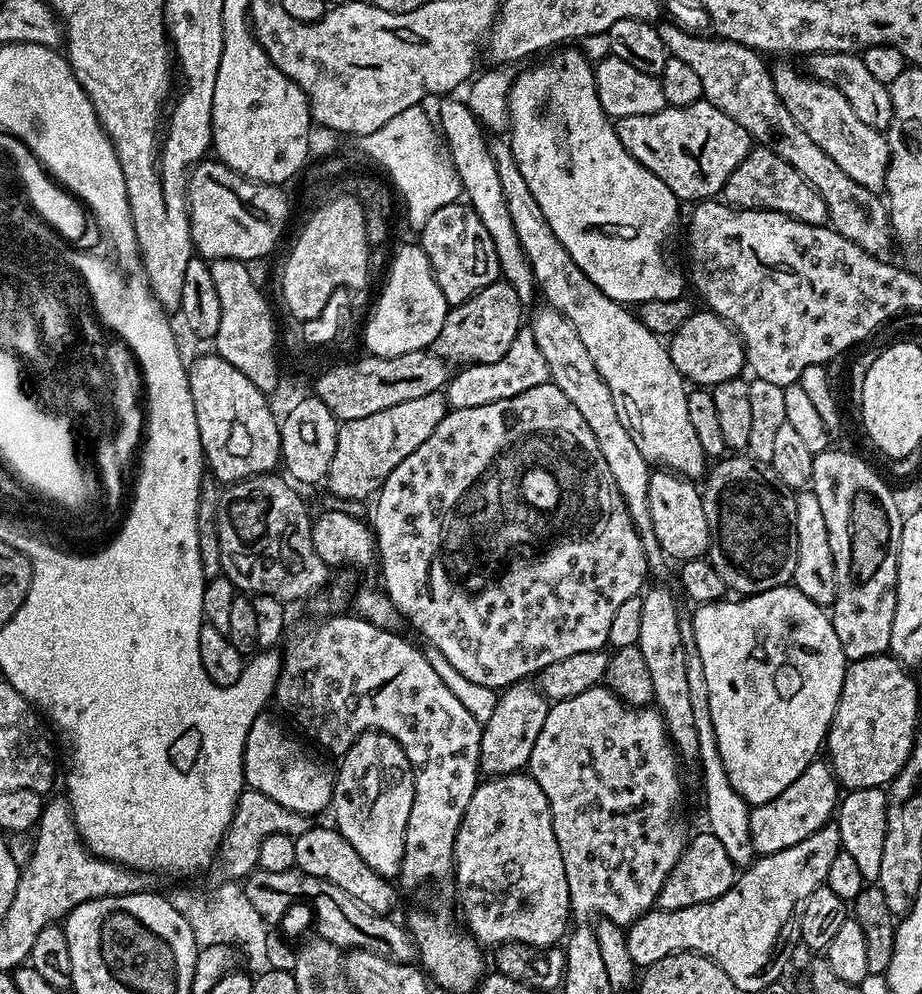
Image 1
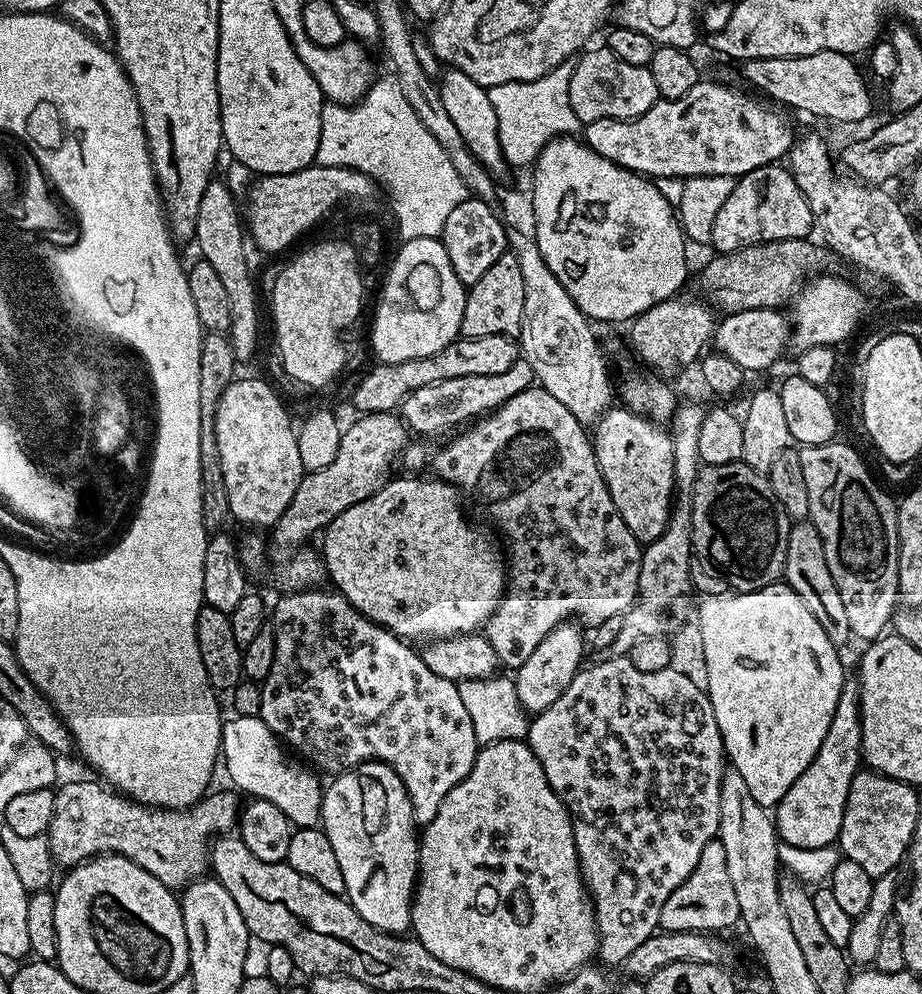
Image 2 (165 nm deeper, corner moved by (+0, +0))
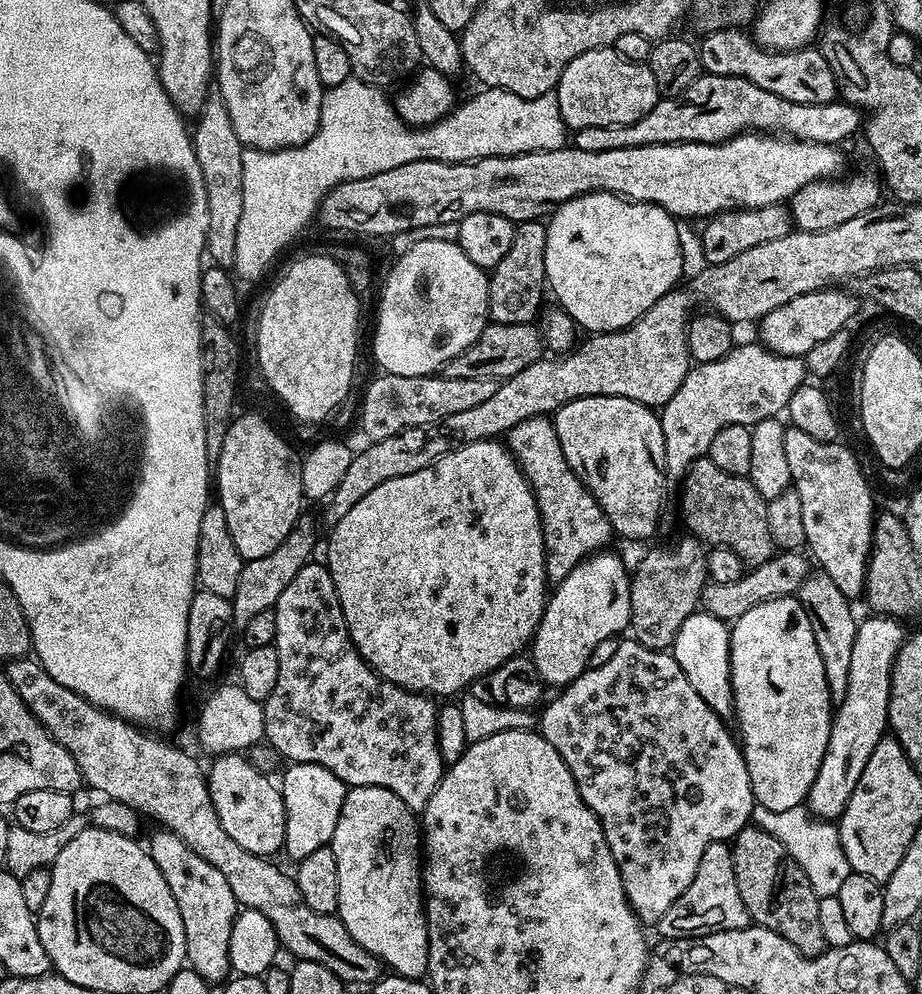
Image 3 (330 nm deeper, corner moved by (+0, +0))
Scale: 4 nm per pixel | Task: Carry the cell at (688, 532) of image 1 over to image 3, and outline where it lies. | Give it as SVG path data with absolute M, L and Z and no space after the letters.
M591 396L566 402L554 413L558 440L566 462L576 476L582 477L584 485L602 506L606 518L612 523L613 533L628 540L648 540L660 524L660 507L664 504L664 439L660 417L647 404L639 404L630 398Z

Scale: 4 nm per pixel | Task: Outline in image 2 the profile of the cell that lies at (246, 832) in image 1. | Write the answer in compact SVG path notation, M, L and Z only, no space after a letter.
M72 780L69 784L61 783L55 789L54 818L50 818L46 837L53 861L61 869L64 867L64 870L71 870L85 860L91 860L93 856L115 854L122 858L130 858L130 862L142 866L146 874L154 874L154 878L158 878L162 886L183 890L193 880L201 879L209 871L210 845L217 839L218 834L231 833L237 827L242 811L242 800L239 800L241 797L235 791L213 791L191 808L180 811L137 804L111 787L93 780Z

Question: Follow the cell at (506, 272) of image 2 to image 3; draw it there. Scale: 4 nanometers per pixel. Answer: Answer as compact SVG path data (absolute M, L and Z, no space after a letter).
M539 219L521 220L516 224L514 242L510 250L506 250L506 258L491 269L488 277L488 315L493 324L530 324L540 312L540 303L546 296L546 277L544 263L546 262L546 227Z

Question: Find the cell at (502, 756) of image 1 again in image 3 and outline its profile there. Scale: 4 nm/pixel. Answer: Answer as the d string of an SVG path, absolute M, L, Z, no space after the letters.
M601 550L594 556L589 556L588 559L581 562L578 566L574 566L574 570L570 570L570 574L566 574L566 578L562 578L560 584L555 585L551 589L548 605L544 607L544 613L540 619L540 625L536 627L536 635L532 637L530 645L530 659L534 662L534 666L538 670L541 680L545 685L552 686L552 684L560 684L556 686L567 686L573 684L580 675L583 674L584 669L590 665L590 654L594 654L594 646L598 646L598 642L606 642L606 638L620 634L620 631L627 629L631 625L630 618L630 586L632 585L632 578L630 575L630 568L627 568L618 557L612 553L612 550Z

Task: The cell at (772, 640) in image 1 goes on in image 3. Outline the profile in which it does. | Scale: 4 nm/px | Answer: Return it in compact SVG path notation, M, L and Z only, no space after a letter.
M796 596L774 598L770 602L762 602L758 606L746 610L742 618L731 621L730 631L730 674L732 675L732 707L734 721L740 727L738 743L744 754L746 770L750 774L752 799L756 804L766 806L766 810L794 810L807 801L810 786L814 786L814 778L818 778L818 766L822 766L822 754L826 754L826 742L832 729L832 713L834 701L826 686L826 670L822 666L822 654L818 654L818 642L814 642L814 630L810 630L810 618L806 618L804 605Z

